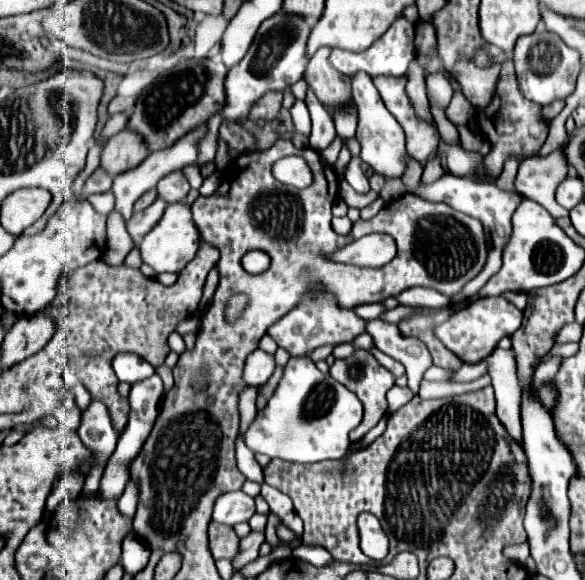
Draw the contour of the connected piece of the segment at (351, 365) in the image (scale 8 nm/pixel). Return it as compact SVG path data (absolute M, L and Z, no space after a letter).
M356 349L356 353L352 357L348 357L348 359L336 359L334 365L330 367L330 375L336 381L340 381L344 387L354 391L358 395L358 399L362 401L362 405L364 405L364 419L362 419L360 427L350 433L350 441L352 443L360 441L382 419L382 415L384 415L386 407L388 407L386 393L394 385L394 375L388 369L384 369L368 351L362 351L362 349Z

